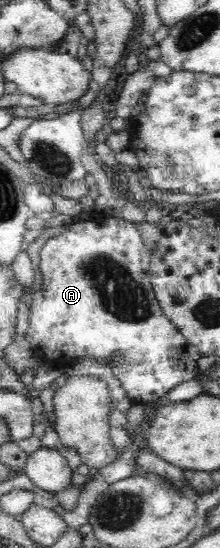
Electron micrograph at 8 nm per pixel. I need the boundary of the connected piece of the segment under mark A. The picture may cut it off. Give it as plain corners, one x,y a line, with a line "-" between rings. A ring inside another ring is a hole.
100,215
98,221
87,221
86,224
82,222
71,224
60,235
45,241
39,254
42,274
41,289
31,295
30,307
28,307
28,329
25,336
30,345
34,349
38,349
38,353
42,353
42,357
51,363
62,361
62,357
69,357
70,361
82,361
82,358
90,358
101,365
106,365
122,381
124,389
128,392
128,398
132,400
133,404
148,405
162,398
168,391
174,389
176,385
196,377
198,360
203,356
199,350
196,350
195,345
192,345
167,317
164,317
162,308
160,308
156,301
156,296
154,296
154,290
150,283
150,274
147,271
150,249
142,244
140,236
141,233
137,231
134,223

